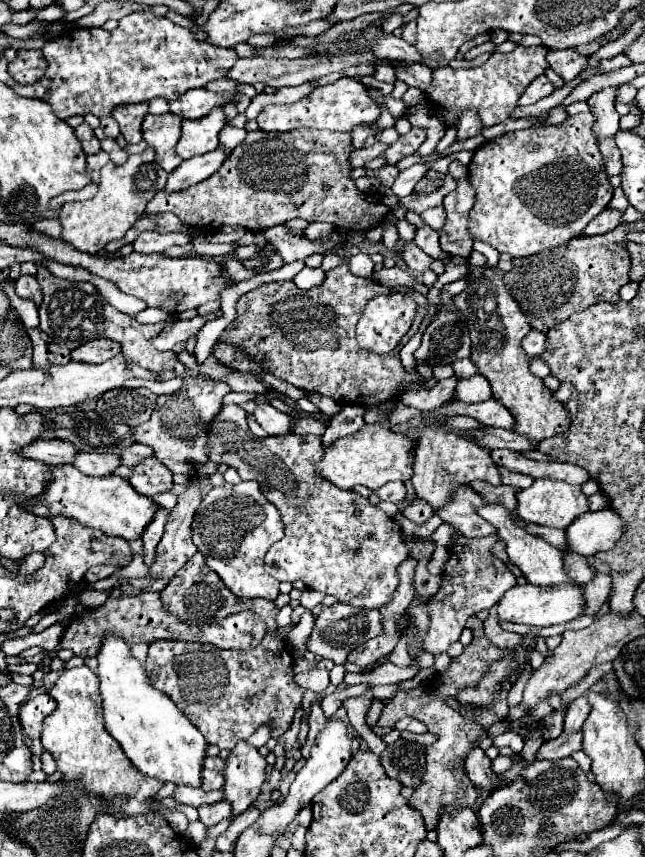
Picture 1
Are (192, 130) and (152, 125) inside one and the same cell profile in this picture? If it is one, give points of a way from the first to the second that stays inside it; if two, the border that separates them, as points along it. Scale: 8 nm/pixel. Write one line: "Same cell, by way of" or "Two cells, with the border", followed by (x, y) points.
Two cells, with the border (182, 120), (181, 138), (177, 143), (176, 152), (179, 154), (179, 157), (181, 157), (181, 159), (184, 160)

